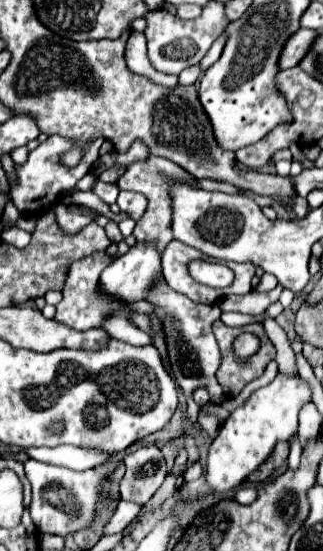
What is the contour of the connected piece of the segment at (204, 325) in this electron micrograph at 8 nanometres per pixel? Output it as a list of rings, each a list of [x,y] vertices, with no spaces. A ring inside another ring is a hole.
[[[165,281],[155,285],[155,289],[153,289],[153,293],[149,295],[147,301],[157,305],[155,313],[163,321],[173,377],[177,379],[177,383],[180,383],[179,387],[185,393],[187,402],[185,415],[191,415],[191,427],[195,427],[197,425],[197,417],[195,415],[199,415],[199,407],[193,402],[192,397],[195,389],[205,387],[215,404],[221,404],[226,399],[222,387],[216,379],[216,372],[219,369],[219,363],[221,363],[221,353],[219,353],[217,341],[215,341],[215,337],[211,333],[211,325],[213,325],[213,321],[217,321],[221,317],[221,309],[215,303],[213,305],[193,303],[193,301],[189,301],[189,297],[169,289],[169,285]]]

